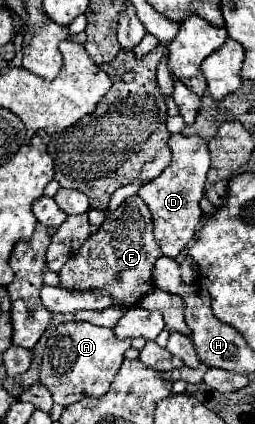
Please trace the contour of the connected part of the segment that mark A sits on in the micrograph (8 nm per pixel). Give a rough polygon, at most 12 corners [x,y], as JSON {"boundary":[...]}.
{"boundary":[[86,321],[46,341],[40,383],[68,407],[110,389],[130,339]]}

